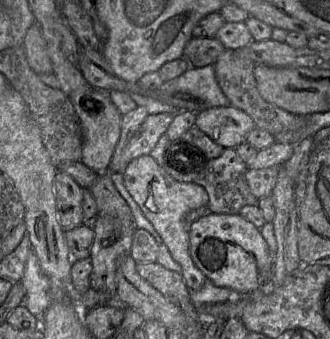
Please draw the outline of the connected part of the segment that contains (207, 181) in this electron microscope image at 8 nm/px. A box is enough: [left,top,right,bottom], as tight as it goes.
[194,148,259,214]

